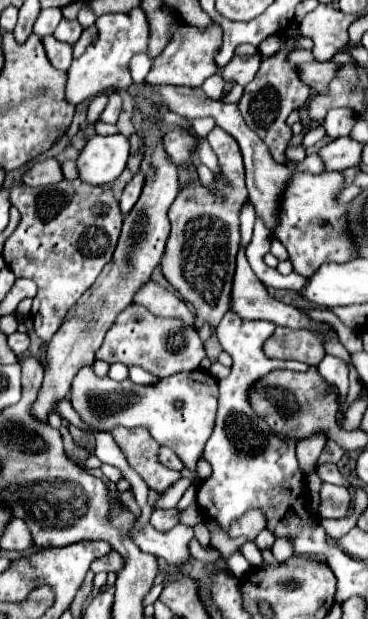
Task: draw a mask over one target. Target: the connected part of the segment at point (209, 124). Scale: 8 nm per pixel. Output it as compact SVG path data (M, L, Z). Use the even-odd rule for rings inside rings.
M207 117L207 119L195 119L195 121L191 121L191 127L195 129L197 135L207 137L207 133L215 127L215 121L211 117Z

